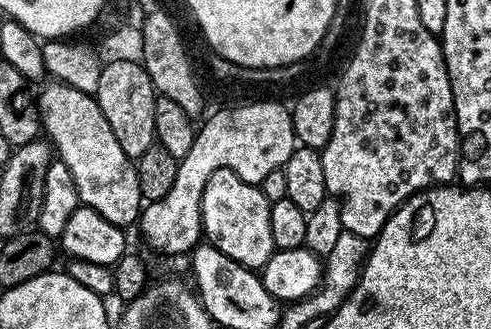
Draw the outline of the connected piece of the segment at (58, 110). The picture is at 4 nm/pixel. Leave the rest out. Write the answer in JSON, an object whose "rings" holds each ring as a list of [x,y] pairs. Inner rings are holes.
{"rings":[[[50,81],[46,85],[47,87],[36,95],[38,116],[42,119],[42,131],[52,144],[57,158],[64,165],[68,165],[68,173],[72,173],[72,181],[76,181],[79,204],[96,209],[96,213],[100,213],[104,221],[112,221],[112,225],[117,227],[126,229],[129,228],[129,223],[137,224],[144,206],[138,168],[135,160],[128,158],[124,149],[120,149],[120,141],[116,141],[116,133],[112,133],[112,125],[108,125],[108,117],[104,117],[97,98],[93,94],[73,88],[70,84]]]}

